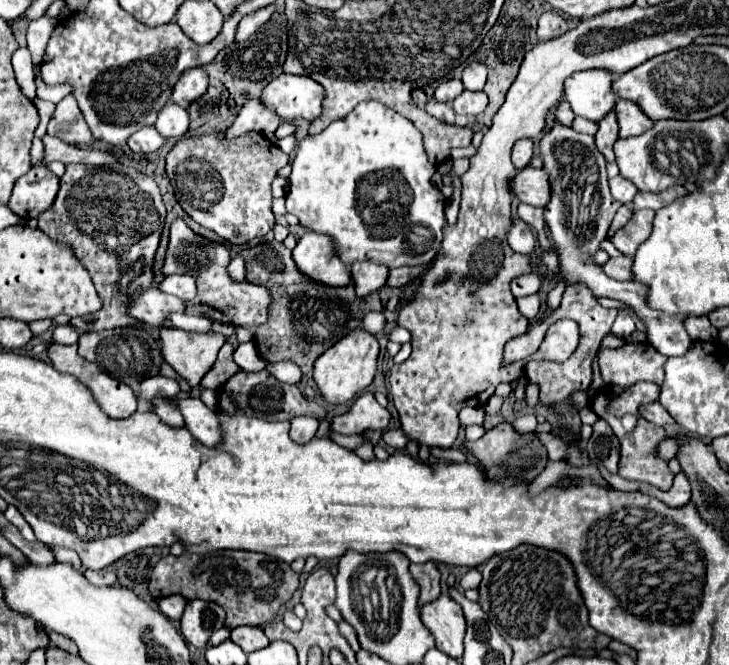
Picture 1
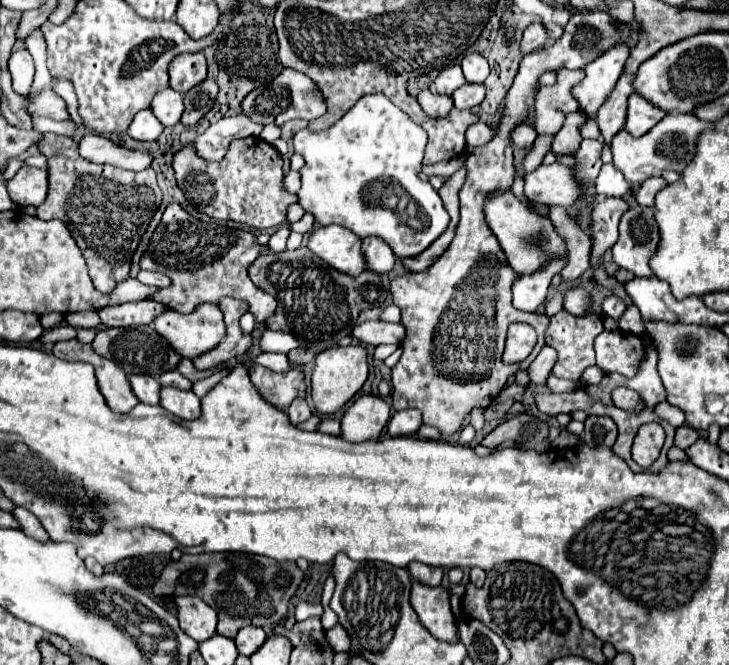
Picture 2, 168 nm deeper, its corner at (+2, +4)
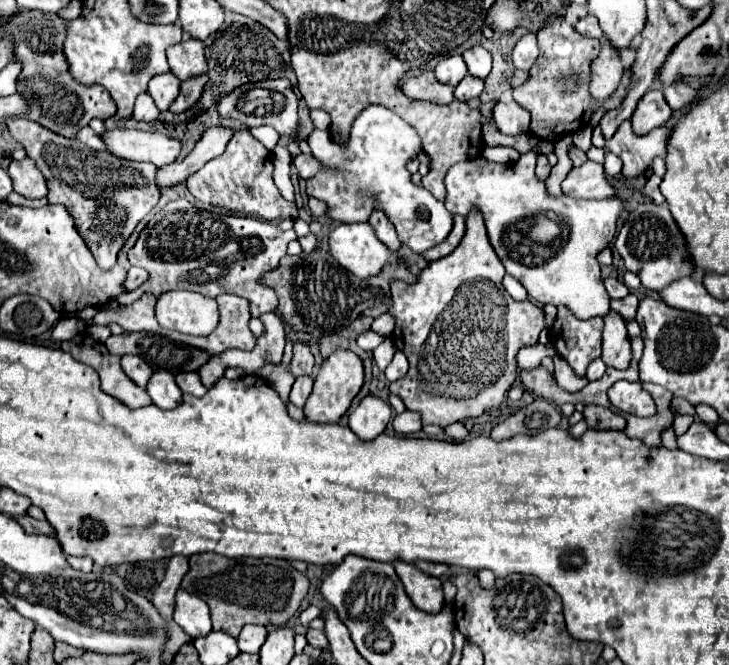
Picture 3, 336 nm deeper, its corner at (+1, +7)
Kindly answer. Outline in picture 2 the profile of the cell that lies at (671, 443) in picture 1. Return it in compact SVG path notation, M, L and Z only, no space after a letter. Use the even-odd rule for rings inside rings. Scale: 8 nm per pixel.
M680 426L680 428L676 428L674 446L686 450L686 446L692 446L698 438L700 438L700 434L698 434L694 428L690 428L690 426Z

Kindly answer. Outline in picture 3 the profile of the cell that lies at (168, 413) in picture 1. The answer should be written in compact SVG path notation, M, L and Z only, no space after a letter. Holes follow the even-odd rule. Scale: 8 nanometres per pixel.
M125 355L125 357L121 357L121 367L131 377L131 381L135 381L139 387L145 387L147 379L153 373L153 369L149 367L149 363L145 363L137 355Z

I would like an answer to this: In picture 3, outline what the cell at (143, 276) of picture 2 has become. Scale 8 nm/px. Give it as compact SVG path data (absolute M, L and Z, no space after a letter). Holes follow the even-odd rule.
M131 267L129 273L127 273L127 283L123 283L123 289L125 289L125 291L133 291L133 289L137 289L145 279L147 279L147 271L143 271L141 267Z

